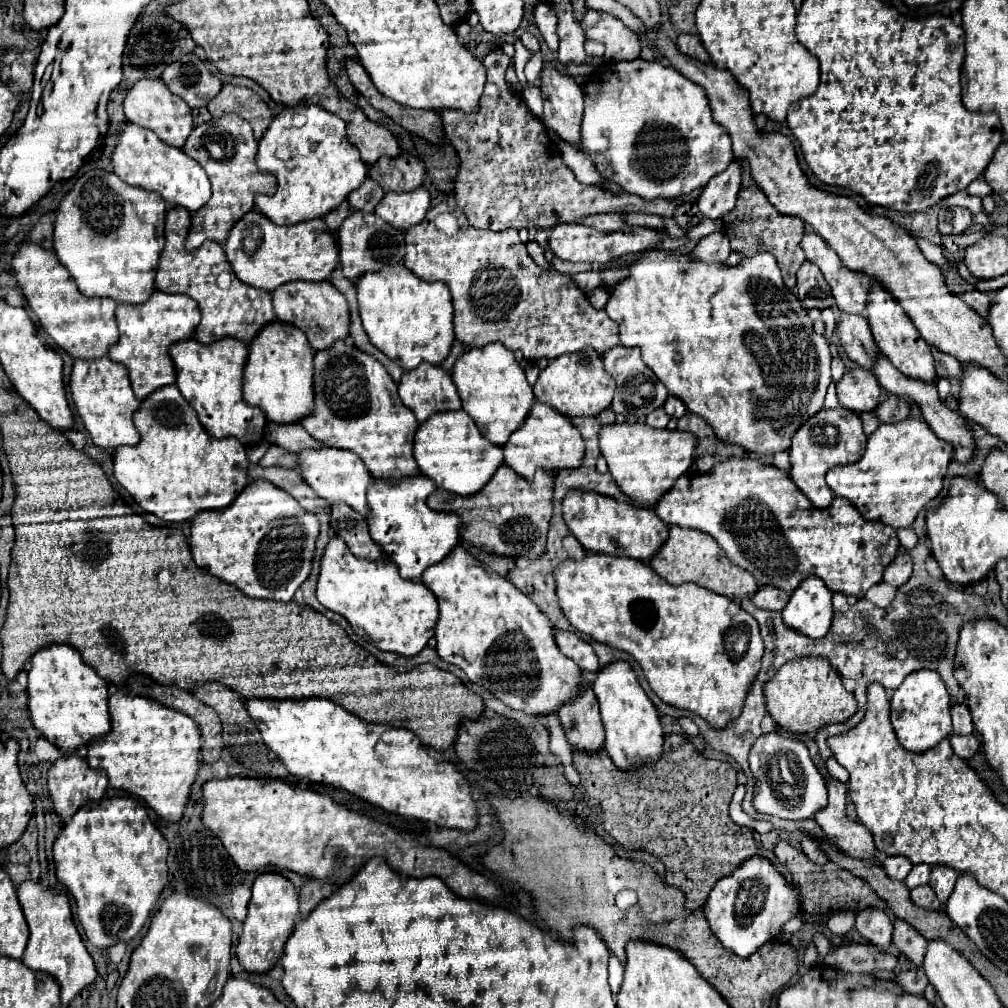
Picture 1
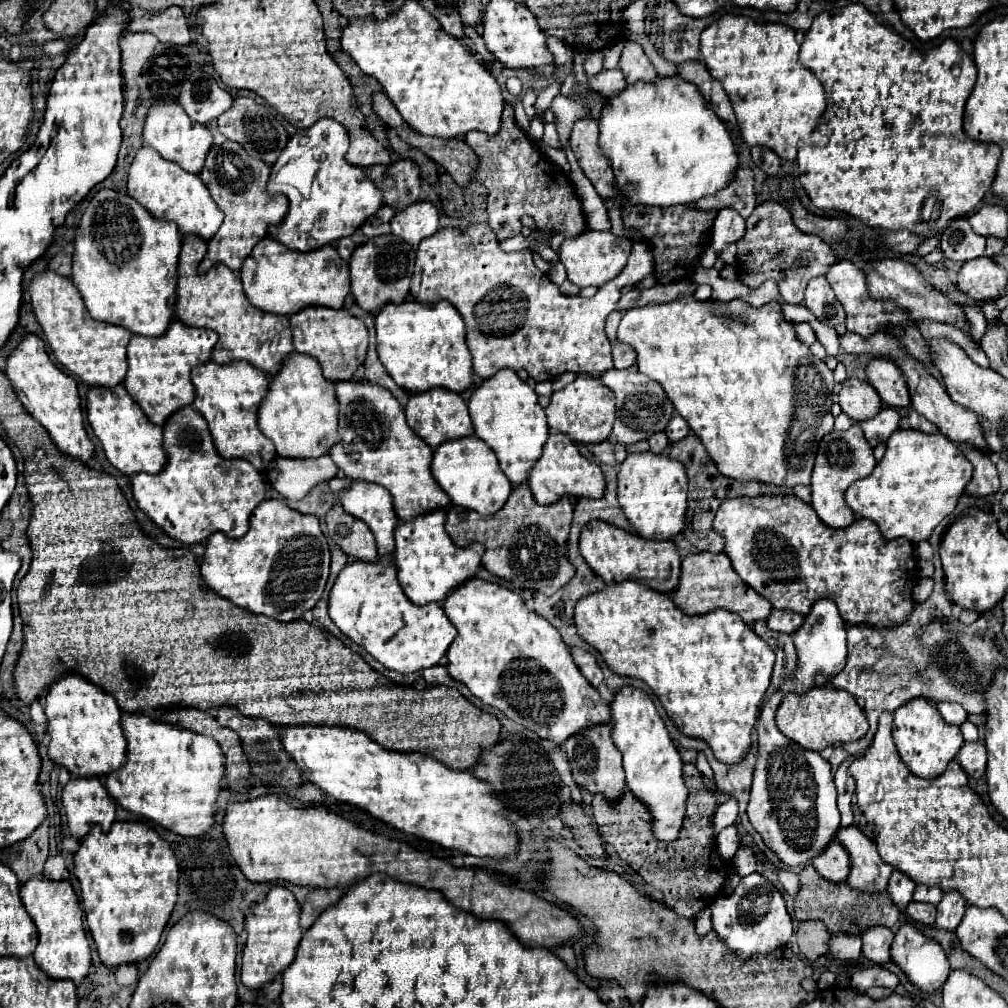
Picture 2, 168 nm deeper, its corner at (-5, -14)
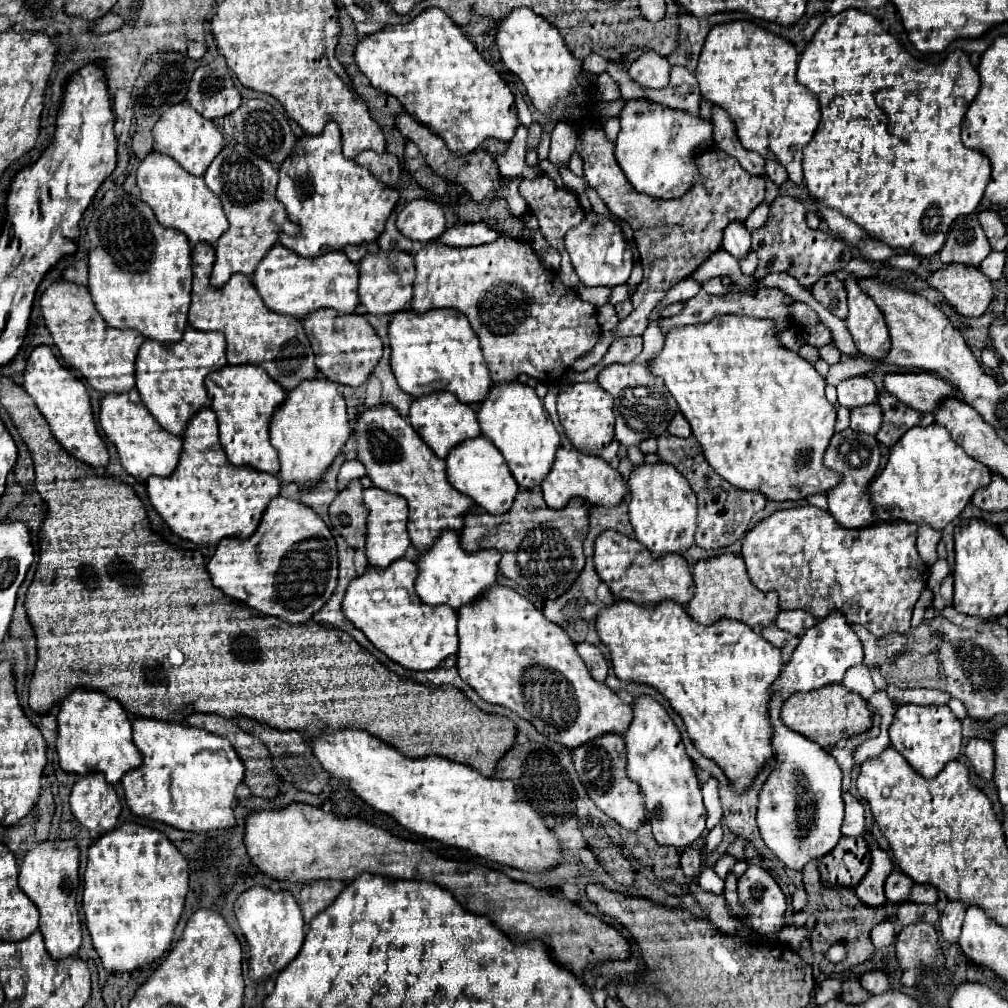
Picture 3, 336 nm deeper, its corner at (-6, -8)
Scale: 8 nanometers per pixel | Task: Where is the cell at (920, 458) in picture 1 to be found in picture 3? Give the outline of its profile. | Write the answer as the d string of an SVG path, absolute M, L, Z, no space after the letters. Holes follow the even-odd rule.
M932 423L928 427L912 427L900 437L890 451L882 475L870 483L868 495L872 503L882 505L894 519L944 529L964 511L972 495L990 481L990 469L966 455L964 449L952 441L946 427Z

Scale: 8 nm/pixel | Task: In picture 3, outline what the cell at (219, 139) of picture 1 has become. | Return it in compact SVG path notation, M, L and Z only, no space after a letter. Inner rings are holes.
M226 145L206 169L204 183L214 195L220 197L230 221L230 229L216 243L216 263L212 269L210 285L222 287L234 273L252 275L258 261L262 261L270 247L278 243L280 233L298 233L298 225L286 217L286 209L278 209L278 169L270 161L250 153L244 145Z

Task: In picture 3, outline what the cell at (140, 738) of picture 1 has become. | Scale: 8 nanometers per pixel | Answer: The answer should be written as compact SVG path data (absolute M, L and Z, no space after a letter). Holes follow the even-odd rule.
M146 717L134 719L132 729L134 729L134 743L144 755L144 763L138 769L126 773L122 779L122 787L126 791L126 803L134 815L160 821L192 833L224 831L236 827L234 817L236 787L244 781L244 763L230 745L230 741L212 735L204 729L190 727L186 723L168 723Z

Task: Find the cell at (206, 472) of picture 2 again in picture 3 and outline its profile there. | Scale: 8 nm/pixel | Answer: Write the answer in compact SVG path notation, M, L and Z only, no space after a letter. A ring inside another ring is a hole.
M202 409L192 417L182 441L184 449L176 471L170 477L150 477L146 481L148 499L154 509L160 513L172 533L194 543L216 545L224 537L250 537L258 527L270 499L280 493L280 479L270 473L230 465L220 445L218 423L212 409Z

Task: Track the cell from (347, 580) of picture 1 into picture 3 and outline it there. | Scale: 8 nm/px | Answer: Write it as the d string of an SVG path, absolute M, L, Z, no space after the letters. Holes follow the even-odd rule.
M406 557L394 561L386 569L368 567L364 575L356 577L344 595L344 615L358 627L368 641L388 655L394 663L410 671L430 671L436 669L446 657L458 651L458 615L448 605L422 605L420 597L414 593L414 577L418 569ZM372 591L382 591L384 597L374 601Z

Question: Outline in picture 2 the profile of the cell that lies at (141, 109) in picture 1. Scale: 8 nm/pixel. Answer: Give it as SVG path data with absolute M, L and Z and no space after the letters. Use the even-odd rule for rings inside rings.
M157 103L149 109L149 115L145 117L143 127L143 143L153 147L161 157L175 161L181 169L189 173L199 173L203 167L203 161L213 145L213 137L209 129L201 123L193 123L189 115L185 115L183 107L177 103Z

